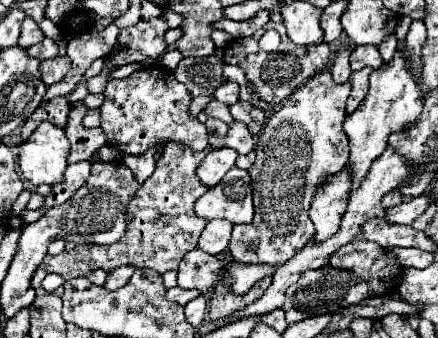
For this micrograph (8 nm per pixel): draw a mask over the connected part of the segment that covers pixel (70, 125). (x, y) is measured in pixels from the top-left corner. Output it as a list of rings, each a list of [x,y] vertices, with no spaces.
[[[77,101],[77,103],[71,105],[69,121],[67,121],[67,127],[65,127],[67,139],[71,141],[69,163],[89,159],[99,147],[103,147],[107,143],[105,133],[101,131],[101,127],[95,127],[95,129],[83,127],[85,113],[87,113],[87,107],[85,107],[83,101]]]

